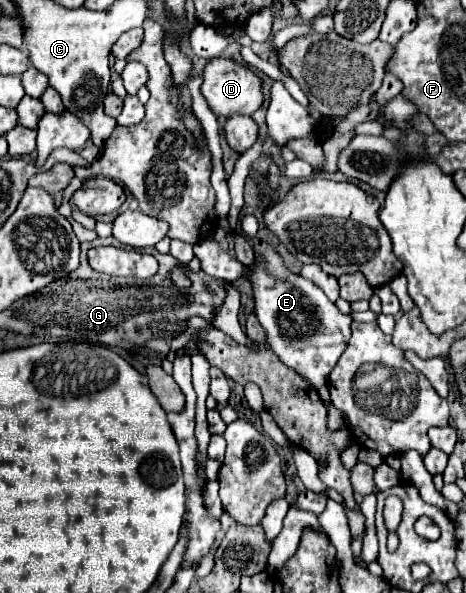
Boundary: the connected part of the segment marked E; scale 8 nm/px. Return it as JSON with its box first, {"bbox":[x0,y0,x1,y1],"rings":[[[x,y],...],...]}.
{"bbox":[250,241,352,387],"rings":[[[268,241],[256,243],[256,263],[252,265],[250,279],[254,283],[256,315],[268,333],[274,353],[314,387],[326,385],[330,371],[348,345],[352,319],[342,315],[318,285],[290,273]]]}

